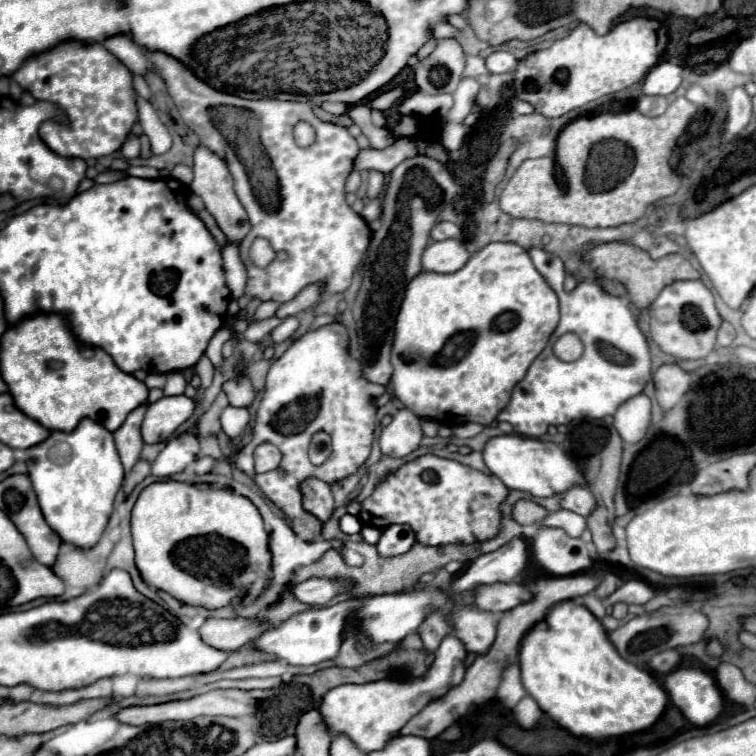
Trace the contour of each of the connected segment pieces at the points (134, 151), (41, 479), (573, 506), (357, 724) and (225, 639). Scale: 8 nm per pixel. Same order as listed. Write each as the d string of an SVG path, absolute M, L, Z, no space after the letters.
M129 137L121 149L123 157L125 159L133 159L133 157L139 157L139 139L137 137Z
M81 419L71 433L53 431L45 441L21 453L39 499L45 521L61 541L93 547L111 515L115 493L123 483L123 465L113 443L113 433L93 419Z
M573 485L571 489L567 489L567 491L563 493L561 507L587 517L587 515L595 509L595 497L591 495L591 491L589 491L587 487Z
M445 637L441 641L439 649L435 651L435 661L421 679L381 679L375 683L365 683L365 685L339 685L323 697L321 703L321 713L325 723L333 733L345 733L353 739L353 743L363 749L365 753L369 751L379 751L383 749L391 739L399 735L399 731L405 727L405 723L417 715L415 711L415 701L427 703L431 699L443 697L451 687L461 683L461 677L465 675L465 659L467 651L463 651L461 643L457 639Z
M233 617L233 619L207 619L199 635L201 639L217 649L223 651L235 651L243 647L245 643L259 637L263 631L267 631L271 625L267 621L257 619L245 619L245 617Z

